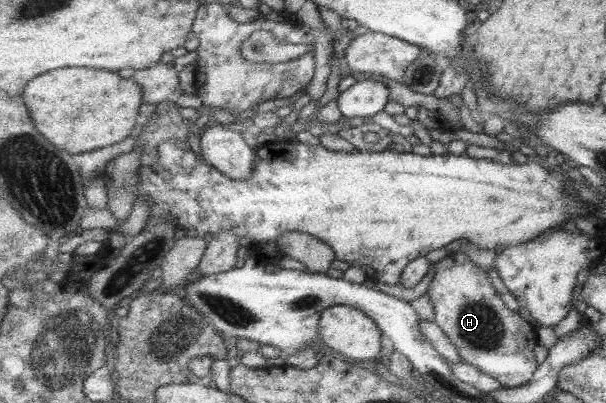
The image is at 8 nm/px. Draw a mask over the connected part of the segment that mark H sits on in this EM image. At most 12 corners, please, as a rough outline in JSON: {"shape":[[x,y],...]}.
{"shape":[[464,249],[431,266],[435,323],[504,387],[538,362],[537,328]]}

